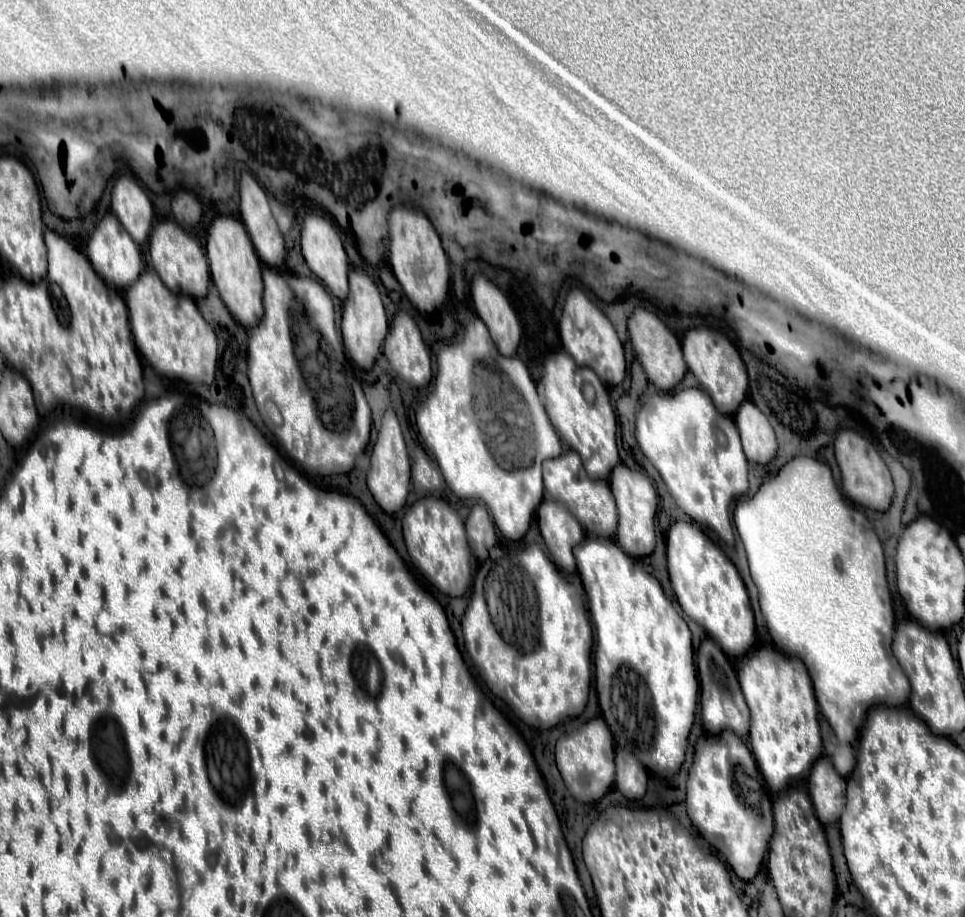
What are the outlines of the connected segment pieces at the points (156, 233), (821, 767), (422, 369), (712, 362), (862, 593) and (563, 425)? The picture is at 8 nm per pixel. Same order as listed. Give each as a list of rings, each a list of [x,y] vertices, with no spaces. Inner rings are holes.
[[[164,219],[158,221],[152,229],[150,235],[150,255],[156,271],[160,273],[162,281],[178,293],[186,293],[192,297],[204,297],[206,287],[210,281],[210,271],[208,271],[208,259],[202,253],[202,247],[198,245],[196,237],[188,233],[182,225],[174,223],[174,219]]]
[[[822,755],[810,773],[808,793],[814,803],[816,815],[822,823],[836,823],[844,807],[846,779],[834,771],[834,765],[826,755]]]
[[[398,311],[384,341],[384,355],[394,371],[414,387],[424,387],[432,379],[432,363],[428,347],[422,341],[416,321]]]
[[[692,327],[682,339],[682,349],[688,369],[696,375],[698,383],[708,391],[718,411],[724,415],[734,415],[738,405],[746,399],[746,389],[748,389],[748,375],[736,347],[734,353],[730,353],[732,343],[728,341],[726,335],[710,327]]]
[[[806,455],[788,461],[776,477],[760,485],[754,497],[738,501],[734,523],[748,555],[772,643],[782,653],[796,655],[804,661],[822,715],[842,743],[852,743],[870,705],[902,705],[910,695],[910,683],[890,649],[894,609],[886,581],[882,543],[872,523],[866,513],[854,507],[836,487],[830,465]]]
[[[558,349],[546,357],[542,385],[544,407],[558,435],[580,453],[584,467],[592,479],[608,479],[612,467],[620,463],[620,455],[616,445],[616,417],[604,383],[598,379],[598,375],[594,375],[594,371],[590,371],[590,367],[578,369],[574,359],[570,359],[564,349]],[[588,385],[592,395],[586,393]]]

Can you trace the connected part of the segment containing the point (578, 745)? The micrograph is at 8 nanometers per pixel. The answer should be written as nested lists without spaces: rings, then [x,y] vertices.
[[[602,715],[586,721],[578,729],[564,733],[556,743],[556,765],[568,791],[584,803],[598,801],[614,781],[614,737]]]

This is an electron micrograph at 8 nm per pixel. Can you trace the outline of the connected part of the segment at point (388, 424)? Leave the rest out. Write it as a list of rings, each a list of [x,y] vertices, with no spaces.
[[[388,409],[384,423],[380,427],[378,439],[374,443],[372,449],[372,457],[370,457],[370,471],[368,471],[368,487],[376,499],[376,503],[386,511],[386,513],[394,513],[398,509],[404,507],[406,497],[408,497],[408,485],[410,485],[410,457],[408,457],[408,449],[400,431],[400,423],[398,417],[392,409]]]

